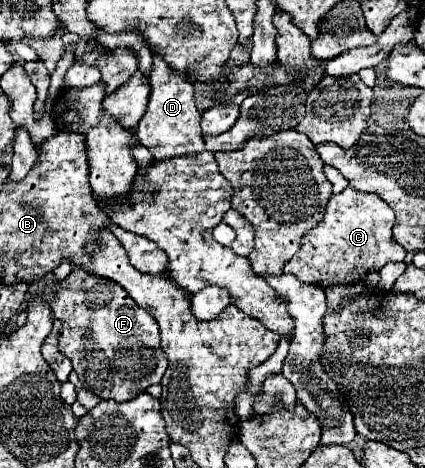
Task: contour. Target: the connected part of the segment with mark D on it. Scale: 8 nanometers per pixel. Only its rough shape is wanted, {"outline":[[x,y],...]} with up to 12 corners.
{"outline":[[154,55],[136,127],[156,161],[198,155],[194,87]]}

